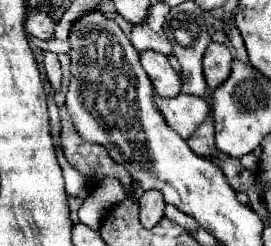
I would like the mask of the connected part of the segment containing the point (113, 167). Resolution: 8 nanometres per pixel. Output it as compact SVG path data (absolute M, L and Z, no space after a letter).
M58 57L58 60L61 64L62 83L61 91L55 95L55 103L57 103L57 107L59 107L59 119L61 119L61 121L59 121L59 125L61 125L61 147L63 147L63 153L65 153L67 161L69 161L79 173L87 175L91 181L99 181L99 179L111 175L111 177L117 177L125 187L131 187L131 175L127 173L127 169L125 169L123 165L119 165L119 163L115 163L115 161L111 159L111 155L107 153L105 147L95 145L95 143L87 143L87 141L83 141L83 139L79 137L79 133L77 133L73 121L71 121L71 115L67 113L67 107L65 107L65 95L67 95L71 77L71 59L70 57Z

